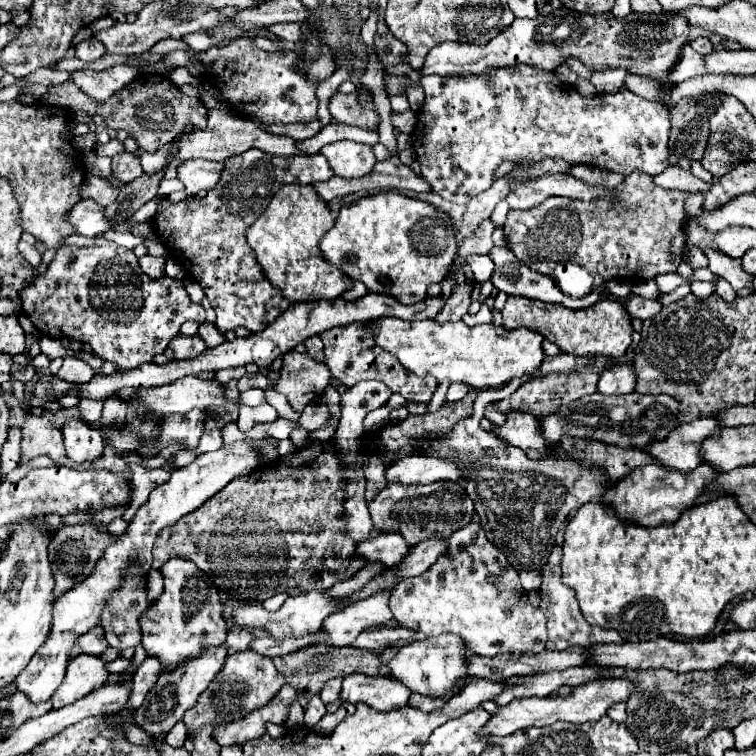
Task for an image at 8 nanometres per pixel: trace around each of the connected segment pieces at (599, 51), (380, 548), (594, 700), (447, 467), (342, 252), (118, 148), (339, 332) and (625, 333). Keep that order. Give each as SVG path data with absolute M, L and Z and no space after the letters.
M560 7L538 19L516 19L508 29L494 37L488 45L462 45L444 43L434 47L422 67L424 75L476 75L488 67L510 67L526 63L536 69L554 71L570 57L582 61L592 71L624 69L634 75L656 79L664 87L672 87L668 69L680 59L680 49L688 43L690 25L684 17L664 17L664 13L650 13L648 19L624 17L618 19L612 13L576 13L568 7Z
M386 533L358 543L356 553L360 553L366 563L394 567L410 553L410 547L404 543L404 537L400 533Z
M596 679L596 681L588 681L586 685L572 689L572 693L566 697L546 697L546 699L520 697L520 699L510 701L506 707L500 707L488 719L488 725L484 725L484 737L490 737L490 735L504 737L504 735L512 735L518 729L544 727L544 725L552 725L556 721L564 721L564 723L598 721L602 715L606 715L610 705L614 705L618 701L628 701L628 695L634 689L636 689L636 685L626 679Z
M412 455L412 457L402 457L400 461L386 467L384 477L388 483L426 485L434 481L460 481L462 469L454 461Z
M398 191L362 197L340 209L334 227L320 241L320 251L350 279L362 281L368 291L388 293L412 305L428 297L428 287L440 283L456 257L456 239L444 211Z
M112 139L112 141L106 143L106 145L98 145L96 151L98 151L98 155L108 155L108 157L112 157L112 155L124 151L124 144L119 142L118 139Z
M352 323L328 329L320 333L320 339L324 343L324 355L326 355L324 363L328 365L330 373L346 387L352 387L364 379L376 379L382 381L392 393L400 393L406 401L424 405L428 405L438 387L436 381L432 381L432 377L416 377L414 373L408 373L408 369L404 369L400 361L392 357L392 353L384 353L384 349L380 349L376 341L372 341L372 333L364 333L364 323Z
M508 297L504 311L502 311L502 327L508 331L526 327L536 333L542 333L548 341L556 343L564 353L578 355L578 357L592 357L592 355L606 355L618 359L626 353L632 343L632 317L618 301L600 301L588 309L568 309L556 303L532 301L526 297Z

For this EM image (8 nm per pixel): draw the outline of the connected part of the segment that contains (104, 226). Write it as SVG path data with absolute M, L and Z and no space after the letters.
M84 199L80 203L76 203L70 211L70 223L74 225L74 229L80 235L86 237L96 237L100 233L106 231L114 231L116 223L112 223L110 219L106 219L106 209L100 207L96 201L92 199Z

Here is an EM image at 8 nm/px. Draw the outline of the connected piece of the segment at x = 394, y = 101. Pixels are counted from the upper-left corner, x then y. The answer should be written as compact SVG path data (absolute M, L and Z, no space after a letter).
M398 93L398 95L389 96L392 110L395 113L403 113L409 108L409 102L405 93Z

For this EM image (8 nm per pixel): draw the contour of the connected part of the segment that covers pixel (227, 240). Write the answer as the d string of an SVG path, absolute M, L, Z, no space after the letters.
M248 149L246 153L230 157L226 163L228 165L224 167L222 179L218 181L218 185L214 189L208 191L206 197L188 197L178 205L172 205L170 201L162 201L160 209L154 217L154 229L156 229L158 241L168 251L172 251L172 255L180 261L184 273L190 275L204 289L206 297L210 299L210 303L216 311L218 331L226 333L226 331L232 331L232 329L242 325L248 331L256 333L256 331L262 331L264 327L268 327L270 323L274 323L276 317L290 307L290 303L262 275L262 269L256 261L256 255L246 245L244 233L264 213L264 209L268 207L268 203L280 191L282 185L290 185L290 183L308 185L308 183L314 183L314 181L328 181L334 175L334 171L328 167L326 157L320 155L320 153L302 155L302 157L300 155L280 157L280 155L264 153L260 149Z

